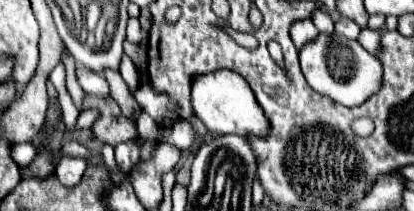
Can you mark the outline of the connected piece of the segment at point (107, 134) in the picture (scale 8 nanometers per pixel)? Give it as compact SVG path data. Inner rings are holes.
M85 95L83 111L87 109L95 109L99 111L99 117L95 119L91 131L97 139L101 139L103 143L115 147L119 143L131 141L137 137L137 123L135 119L129 119L121 113L119 105L113 99L105 99L105 97L95 97L95 95Z

